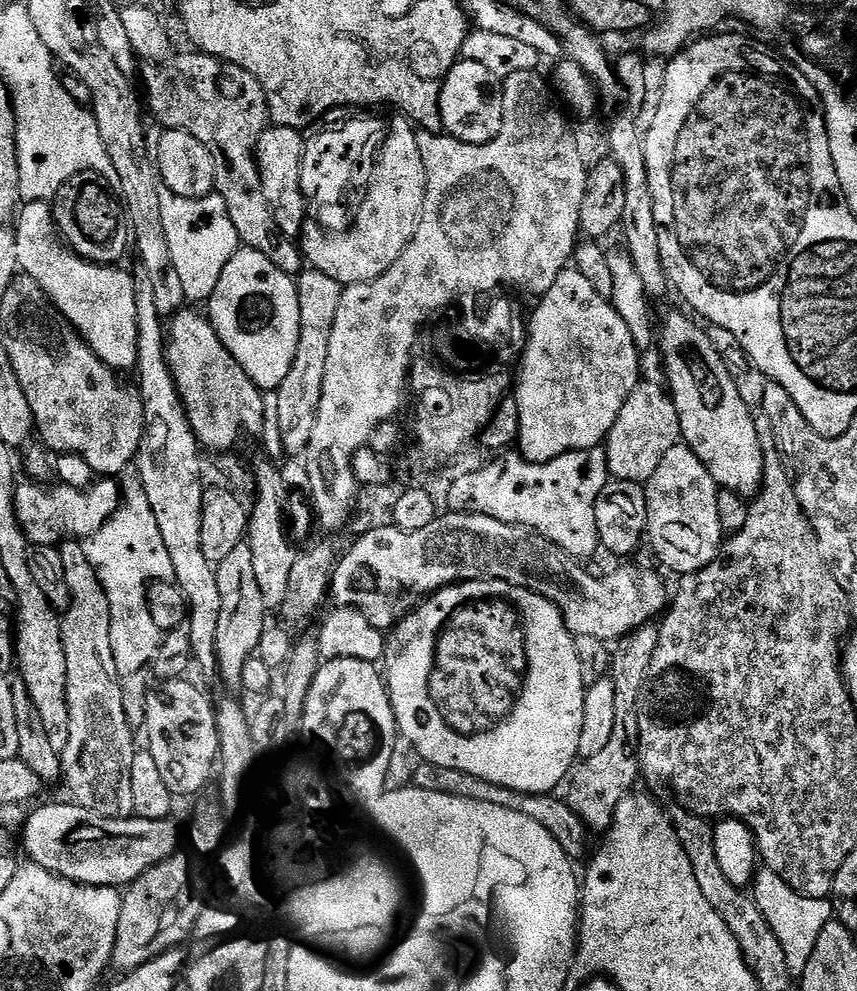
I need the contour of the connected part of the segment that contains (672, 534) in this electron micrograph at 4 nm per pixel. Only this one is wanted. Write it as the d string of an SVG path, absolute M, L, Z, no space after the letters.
M683 443L666 450L666 458L646 482L648 493L647 539L652 539L656 556L679 574L705 568L722 547L725 532L718 522L718 498L721 489L702 466L702 462Z

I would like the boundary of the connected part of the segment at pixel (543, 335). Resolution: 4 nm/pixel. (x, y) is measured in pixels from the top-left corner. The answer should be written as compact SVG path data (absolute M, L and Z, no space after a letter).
M565 267L564 271L558 274L558 278L554 278L554 286L550 286L550 290L539 297L537 304L540 305L533 310L532 321L528 324L528 345L525 346L524 357L520 360L520 373L516 372L514 376L514 397L518 404L518 426L520 427L518 451L521 456L525 456L527 460L535 464L545 464L567 452L581 452L601 447L607 441L608 431L612 429L614 422L618 422L618 414L622 414L622 406L626 398L642 380L640 376L640 356L642 354L630 334L630 328L626 326L626 322L622 322L622 314L618 314L611 299L605 293L603 296L592 285L591 278L583 276L582 273L584 272L579 267Z

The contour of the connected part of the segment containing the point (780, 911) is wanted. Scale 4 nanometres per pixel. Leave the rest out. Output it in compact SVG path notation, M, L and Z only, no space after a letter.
M761 867L754 877L754 899L758 910L766 918L770 930L774 930L774 938L782 942L782 954L786 954L786 966L793 974L803 972L806 962L810 962L810 954L814 954L814 942L818 942L818 934L822 934L822 926L834 919L831 899L806 898L795 892L778 874Z

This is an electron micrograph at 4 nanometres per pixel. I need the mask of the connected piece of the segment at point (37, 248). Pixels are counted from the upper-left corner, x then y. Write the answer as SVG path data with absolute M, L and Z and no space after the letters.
M34 201L25 203L19 209L14 221L16 229L16 263L23 275L34 278L38 286L50 298L50 302L56 309L76 327L76 332L106 362L106 366L113 370L120 368L135 369L138 358L138 318L136 317L136 289L134 282L120 266L101 266L92 264L89 260L83 260L77 256L67 244L64 243L55 220L52 219L52 209L47 203Z

